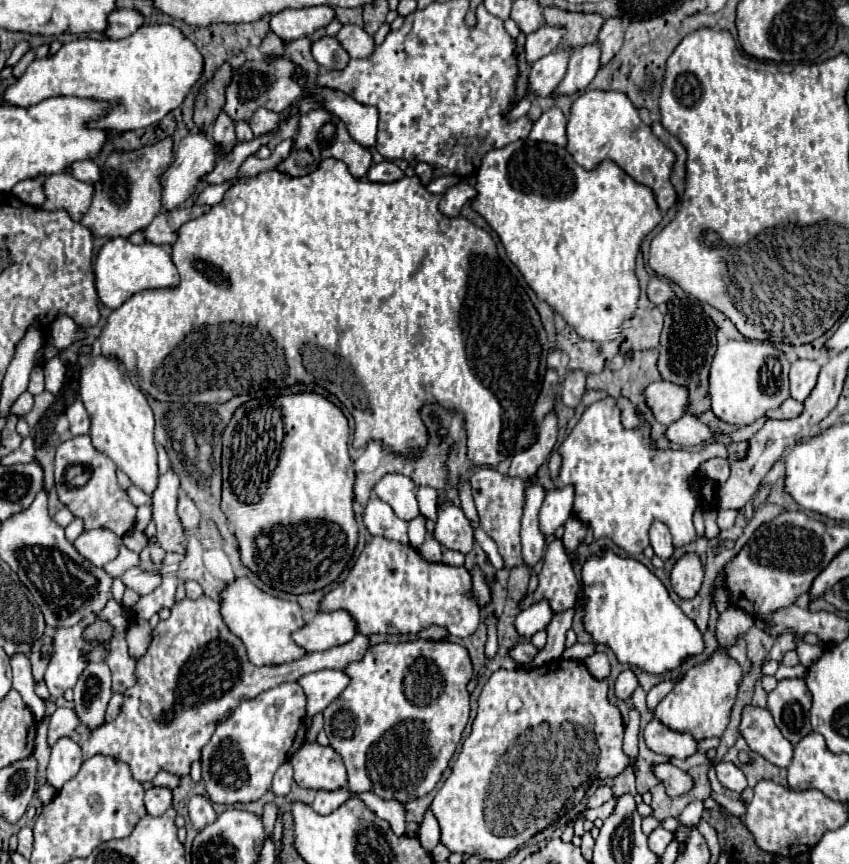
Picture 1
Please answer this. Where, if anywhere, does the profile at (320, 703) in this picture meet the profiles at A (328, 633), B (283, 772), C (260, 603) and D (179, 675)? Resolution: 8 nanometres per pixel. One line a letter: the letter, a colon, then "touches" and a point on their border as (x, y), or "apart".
A: apart
B: apart
C: apart
D: touches (319, 670)

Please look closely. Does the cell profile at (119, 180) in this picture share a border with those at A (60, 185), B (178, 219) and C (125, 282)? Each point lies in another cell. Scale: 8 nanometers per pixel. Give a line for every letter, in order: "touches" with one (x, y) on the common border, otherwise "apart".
A: touches (90, 203)
B: touches (151, 220)
C: touches (119, 236)

